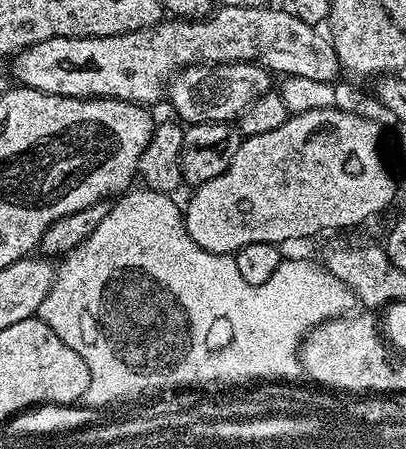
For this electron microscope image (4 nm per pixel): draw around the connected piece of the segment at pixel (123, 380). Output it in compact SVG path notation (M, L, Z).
M130 189L121 197L113 200L108 217L92 229L92 233L80 246L75 247L69 255L61 260L57 268L52 289L48 289L48 297L40 305L37 318L48 321L55 331L58 331L62 338L75 347L77 352L89 363L89 372L92 373L89 392L85 396L90 403L106 403L106 399L118 399L118 395L127 395L129 392L139 391L144 385L181 385L187 381L198 383L205 379L220 379L222 381L235 379L245 384L249 379L252 381L290 381L294 374L300 371L300 348L306 334L314 327L327 323L329 319L341 319L351 314L355 306L356 298L347 288L343 281L337 280L332 273L326 270L325 266L309 263L306 259L283 258L280 269L264 281L264 285L248 285L244 277L240 277L240 269L236 269L234 255L230 253L219 253L200 249L192 237L188 237L184 211L181 206L177 207L171 196L141 189L134 191Z

